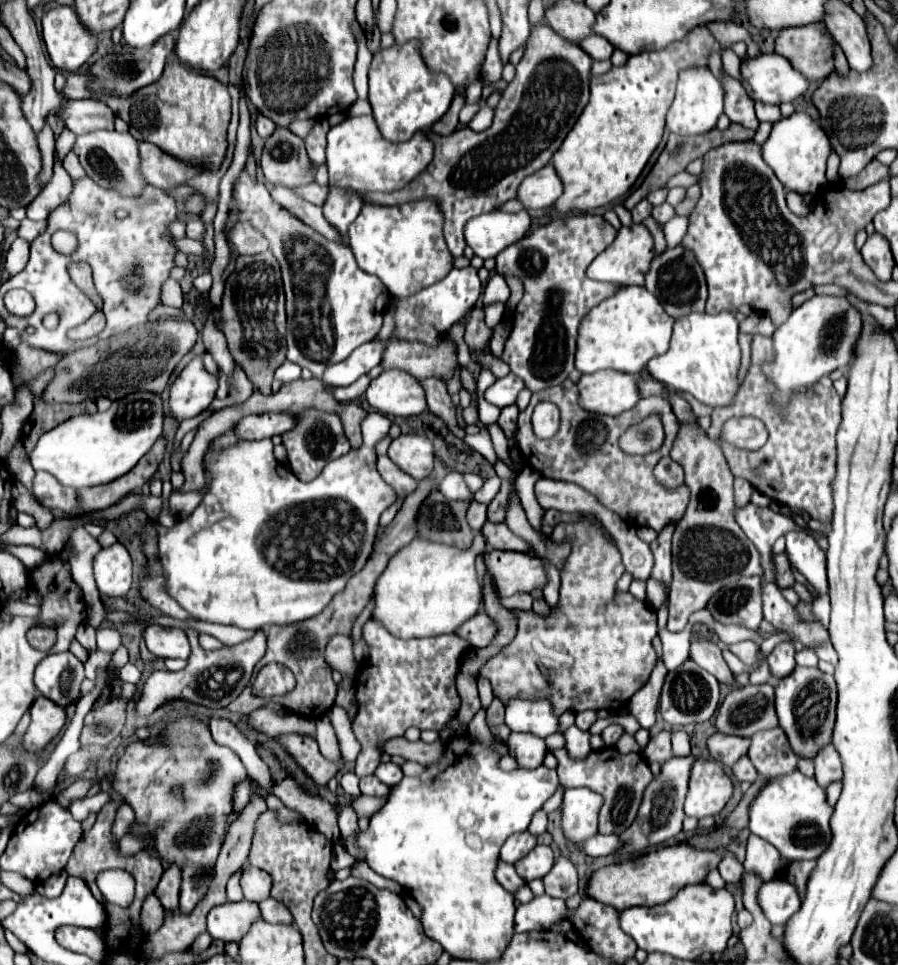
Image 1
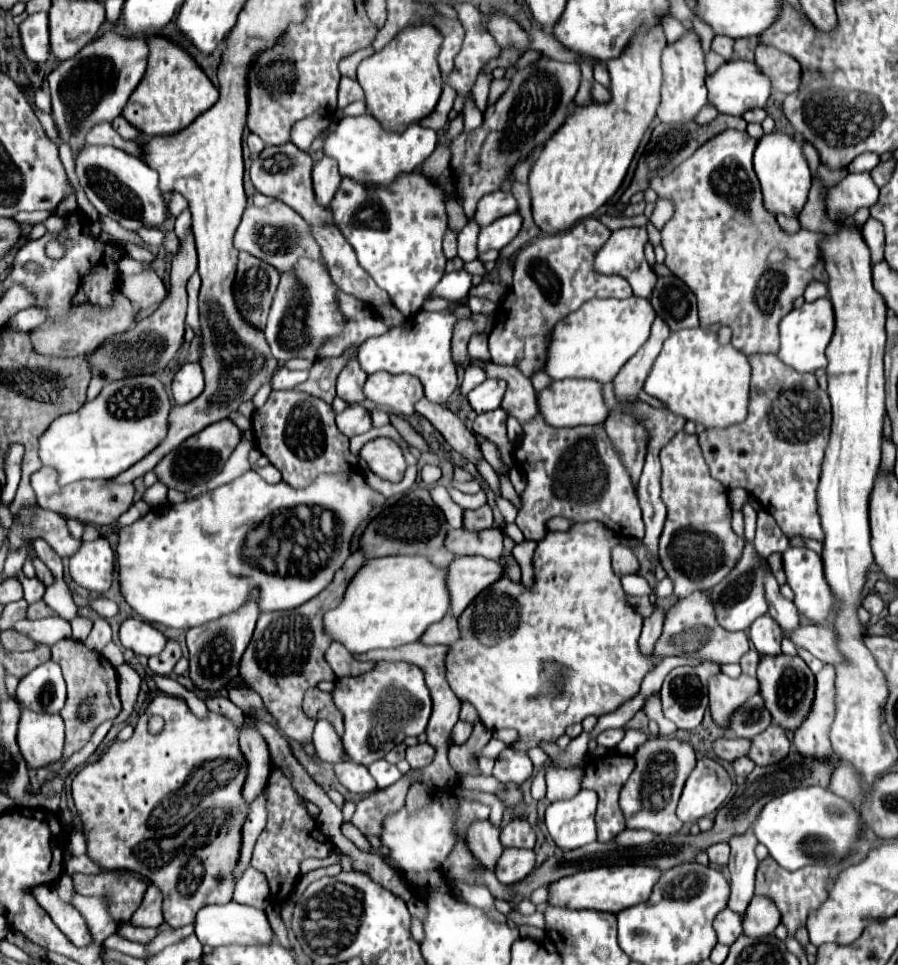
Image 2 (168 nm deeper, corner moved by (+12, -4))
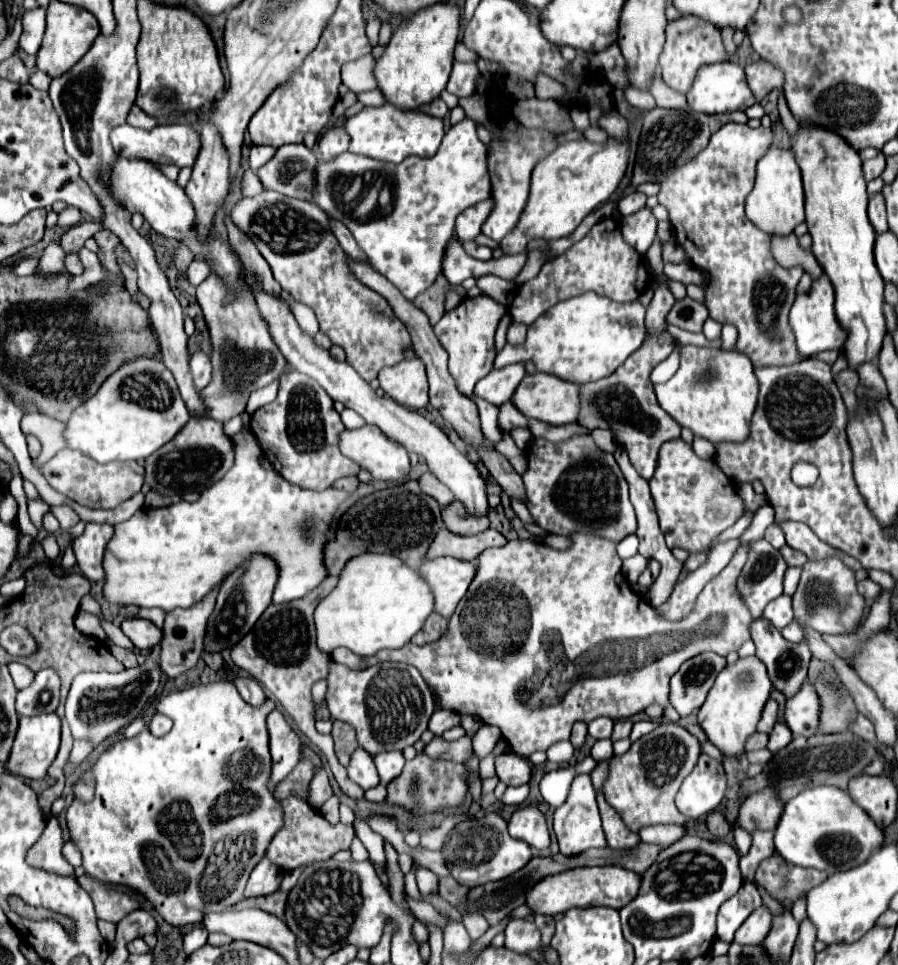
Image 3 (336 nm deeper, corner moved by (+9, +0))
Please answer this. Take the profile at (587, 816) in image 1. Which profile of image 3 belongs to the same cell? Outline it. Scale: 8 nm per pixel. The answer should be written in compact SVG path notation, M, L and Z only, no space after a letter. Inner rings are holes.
M577 774L575 776L571 790L569 790L569 798L565 800L565 804L561 808L555 810L553 830L555 830L561 854L565 854L565 856L575 856L575 854L581 854L589 848L605 848L607 846L603 828L601 828L599 808L595 802L595 788L591 784L589 774Z

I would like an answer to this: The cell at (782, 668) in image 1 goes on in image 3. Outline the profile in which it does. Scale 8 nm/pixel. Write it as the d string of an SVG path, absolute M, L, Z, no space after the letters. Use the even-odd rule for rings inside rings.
M781 594L777 600L767 604L763 618L767 618L777 630L783 630L791 620L793 620L793 610L791 610L791 596Z

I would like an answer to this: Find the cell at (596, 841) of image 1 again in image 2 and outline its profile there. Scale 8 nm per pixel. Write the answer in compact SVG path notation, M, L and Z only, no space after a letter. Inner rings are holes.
M624 830L620 832L620 836L614 838L616 844L622 844L622 846L640 846L640 844L648 844L656 838L654 832L648 832L648 830Z

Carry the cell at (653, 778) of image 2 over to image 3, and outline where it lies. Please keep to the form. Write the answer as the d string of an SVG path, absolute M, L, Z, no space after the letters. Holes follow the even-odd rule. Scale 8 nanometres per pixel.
M675 722L661 724L633 742L625 754L609 760L609 780L603 784L603 796L633 832L653 824L685 824L687 818L677 810L673 798L685 776L695 768L699 754L699 740L693 734Z

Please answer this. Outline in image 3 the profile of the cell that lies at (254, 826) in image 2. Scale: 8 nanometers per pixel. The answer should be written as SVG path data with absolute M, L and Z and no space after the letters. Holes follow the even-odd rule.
M273 710L267 716L267 728L269 728L269 738L271 738L269 746L273 756L273 774L271 774L271 788L273 788L297 766L301 740L279 710Z

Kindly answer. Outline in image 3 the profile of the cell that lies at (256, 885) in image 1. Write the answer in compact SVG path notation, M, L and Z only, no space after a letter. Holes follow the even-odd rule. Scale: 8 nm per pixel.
M263 858L255 870L251 872L251 878L247 882L247 888L245 888L245 898L257 898L257 896L267 896L267 894L273 894L279 884L281 884L281 870L267 858Z

